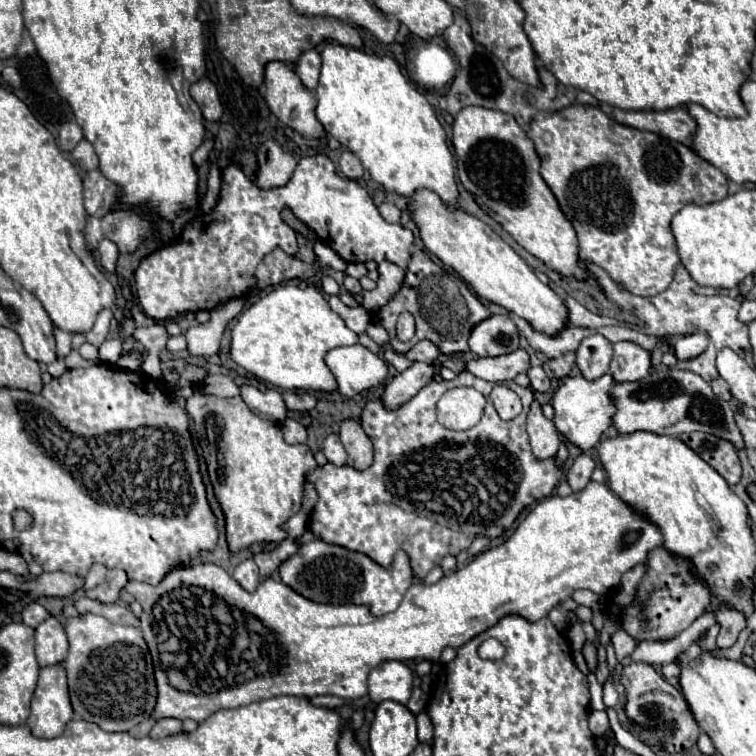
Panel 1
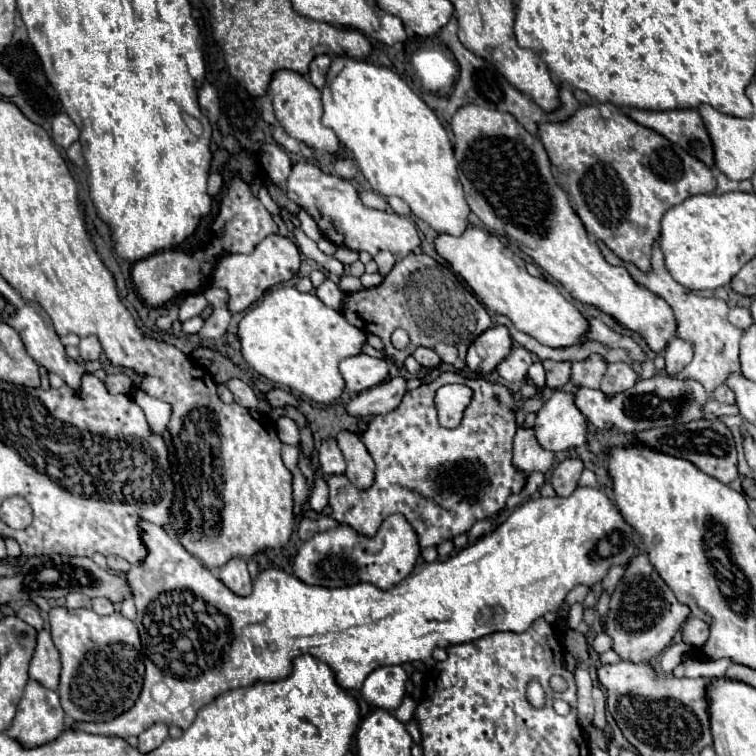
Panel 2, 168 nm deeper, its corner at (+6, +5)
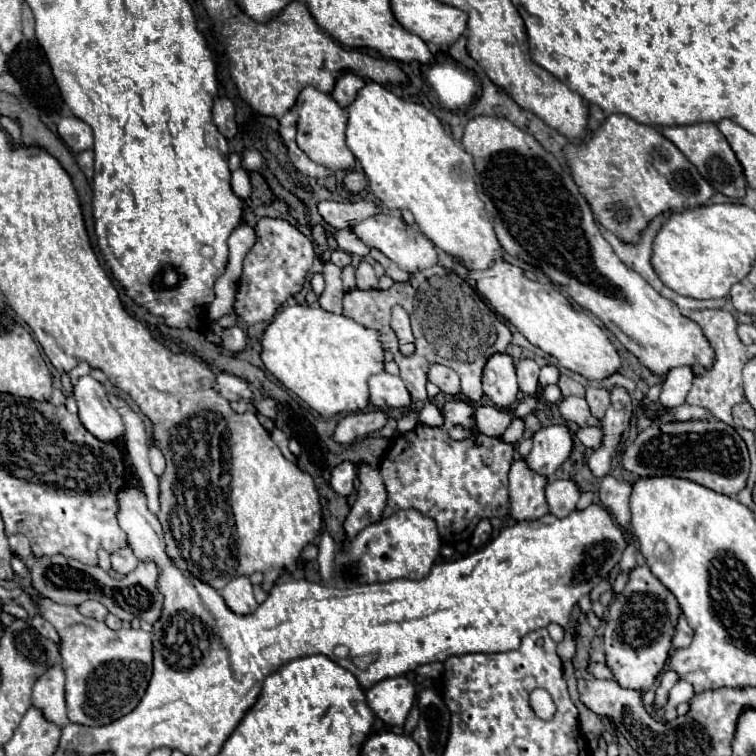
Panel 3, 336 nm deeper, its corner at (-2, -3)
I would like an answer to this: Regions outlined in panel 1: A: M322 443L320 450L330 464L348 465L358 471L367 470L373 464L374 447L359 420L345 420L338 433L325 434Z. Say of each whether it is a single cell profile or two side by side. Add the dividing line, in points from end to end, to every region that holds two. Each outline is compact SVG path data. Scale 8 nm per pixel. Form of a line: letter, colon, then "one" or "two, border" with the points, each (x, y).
A: two, border (338, 433), (337, 435), (346, 452), (348, 464)

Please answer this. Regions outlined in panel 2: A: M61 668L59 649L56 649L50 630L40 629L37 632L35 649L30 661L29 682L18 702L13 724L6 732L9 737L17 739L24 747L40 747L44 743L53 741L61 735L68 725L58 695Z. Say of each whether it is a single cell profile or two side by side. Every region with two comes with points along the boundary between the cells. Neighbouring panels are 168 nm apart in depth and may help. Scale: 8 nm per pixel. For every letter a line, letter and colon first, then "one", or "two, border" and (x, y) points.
A: two, border (29, 678), (34, 678), (40, 684), (57, 692)

